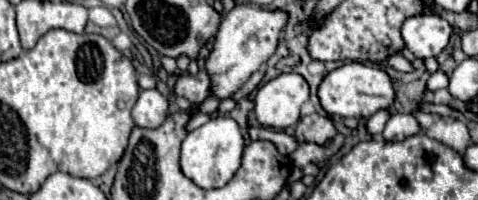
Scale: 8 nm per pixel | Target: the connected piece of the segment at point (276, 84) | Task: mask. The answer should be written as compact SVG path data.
M280 74L256 90L256 120L266 128L288 130L300 120L300 106L308 96L308 84L300 74Z

